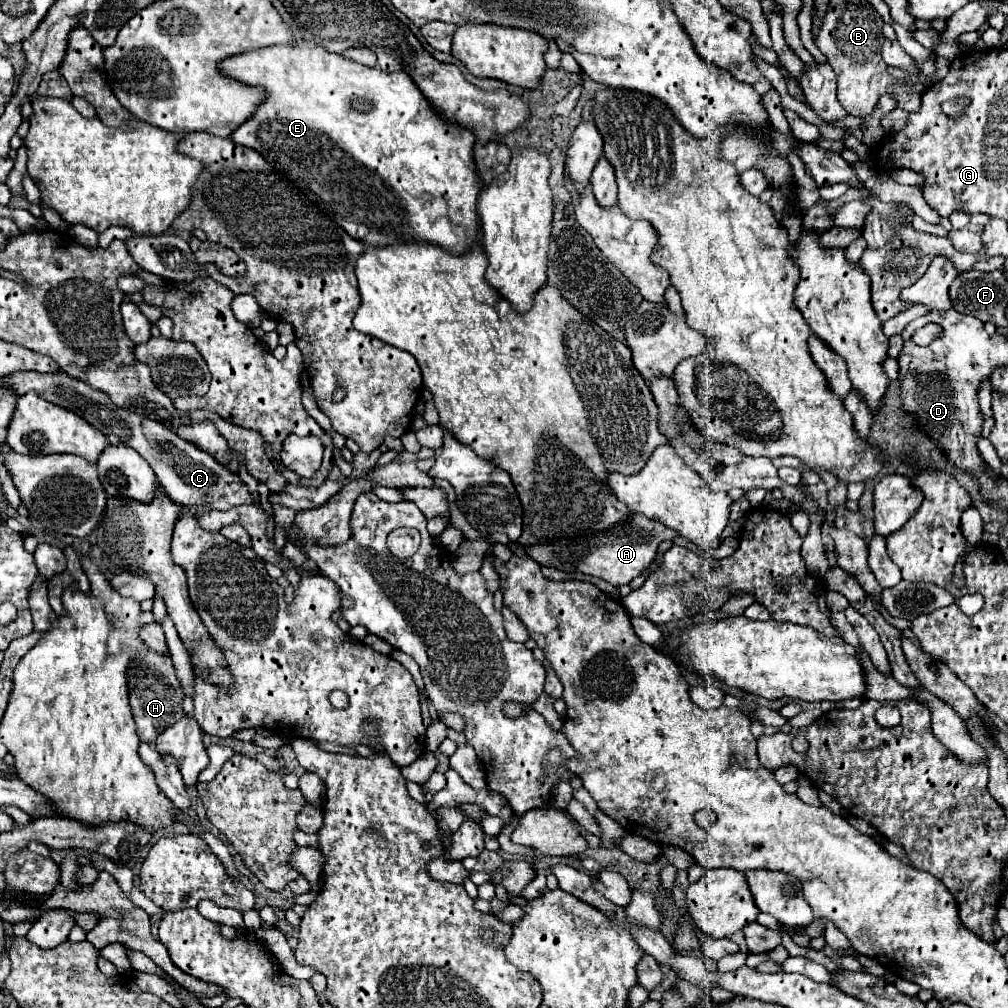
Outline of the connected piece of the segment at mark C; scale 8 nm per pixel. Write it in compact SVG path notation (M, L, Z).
M13 372L3 378L3 382L9 382L13 390L17 390L17 396L27 392L37 392L41 398L49 400L51 404L57 404L61 408L67 408L75 412L77 416L85 418L91 426L95 426L99 432L105 434L105 438L111 444L125 444L137 450L153 468L157 474L159 484L169 494L171 500L175 500L181 506L201 506L201 508L213 508L213 510L231 510L241 504L255 504L253 492L241 482L237 474L231 470L225 470L211 454L205 454L195 444L179 438L173 430L169 430L165 424L151 420L143 414L125 410L115 406L109 396L103 392L91 388L89 384L65 374L41 374L41 372Z

